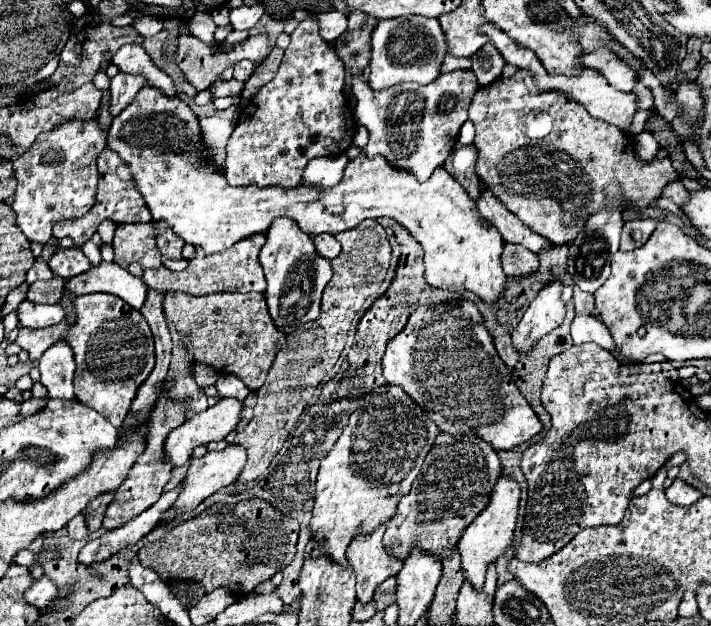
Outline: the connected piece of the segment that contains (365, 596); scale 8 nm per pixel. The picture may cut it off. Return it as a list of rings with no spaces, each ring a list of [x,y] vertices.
[[[386,524],[378,526],[376,532],[370,536],[356,536],[356,542],[348,548],[348,564],[352,566],[356,574],[356,598],[362,604],[372,602],[374,590],[378,584],[382,584],[386,578],[396,576],[402,568],[402,562],[392,558],[382,544]]]

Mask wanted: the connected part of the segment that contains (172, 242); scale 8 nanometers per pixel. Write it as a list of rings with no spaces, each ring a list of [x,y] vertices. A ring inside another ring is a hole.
[[[154,222],[154,232],[156,232],[156,244],[158,250],[166,256],[166,258],[182,258],[182,248],[184,248],[184,240],[178,238],[172,228],[168,228],[166,222]]]

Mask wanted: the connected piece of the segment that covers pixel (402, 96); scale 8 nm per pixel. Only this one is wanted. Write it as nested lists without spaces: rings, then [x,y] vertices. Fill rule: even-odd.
[[[466,70],[440,74],[436,82],[426,86],[408,82],[378,92],[368,86],[360,72],[352,80],[352,92],[356,96],[356,118],[370,132],[370,140],[362,148],[364,154],[368,158],[380,154],[390,166],[412,172],[420,182],[428,180],[454,150],[458,132],[468,120],[468,106],[476,90],[478,82],[470,78],[470,72]]]

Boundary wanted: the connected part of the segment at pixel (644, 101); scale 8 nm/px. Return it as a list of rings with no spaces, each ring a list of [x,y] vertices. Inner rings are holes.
[[[640,82],[640,84],[636,84],[634,92],[640,94],[640,108],[642,108],[642,110],[654,108],[654,96],[652,96],[652,90],[650,90],[648,86],[644,86],[644,84]]]

